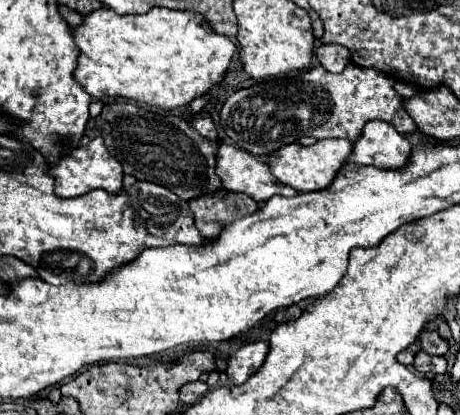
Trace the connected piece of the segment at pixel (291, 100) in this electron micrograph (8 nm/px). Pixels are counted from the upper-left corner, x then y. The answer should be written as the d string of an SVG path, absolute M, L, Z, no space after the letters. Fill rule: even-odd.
M348 63L346 69L336 75L328 73L322 65L316 65L314 69L296 71L296 73L258 81L252 87L236 91L232 97L226 99L226 103L220 109L220 125L226 133L226 137L238 149L244 149L246 153L252 153L256 157L266 157L284 145L296 143L306 131L316 131L316 139L342 137L342 139L348 139L354 143L360 137L364 125L372 119L388 121L402 135L418 131L416 123L412 121L412 117L406 113L406 109L402 105L402 97L394 91L394 79L376 69L364 69L354 63ZM302 123L308 123L308 127L304 129Z

